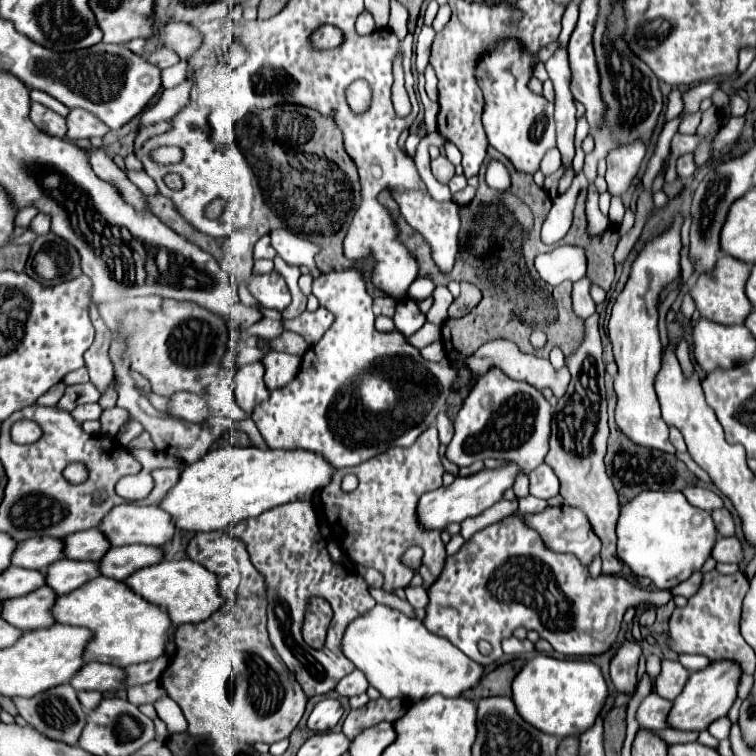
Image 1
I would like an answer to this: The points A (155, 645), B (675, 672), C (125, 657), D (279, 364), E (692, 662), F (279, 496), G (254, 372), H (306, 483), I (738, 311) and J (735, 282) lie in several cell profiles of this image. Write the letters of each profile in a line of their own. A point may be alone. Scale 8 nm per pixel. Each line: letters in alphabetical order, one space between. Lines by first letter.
A C
B
D
E
F H
G
I J

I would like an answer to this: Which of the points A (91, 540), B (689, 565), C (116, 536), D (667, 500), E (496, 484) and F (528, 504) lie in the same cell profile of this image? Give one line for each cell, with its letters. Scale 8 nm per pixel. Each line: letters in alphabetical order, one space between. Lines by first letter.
A
B D
C
E
F

